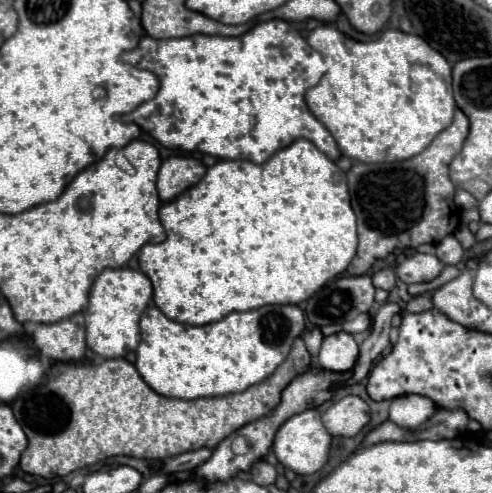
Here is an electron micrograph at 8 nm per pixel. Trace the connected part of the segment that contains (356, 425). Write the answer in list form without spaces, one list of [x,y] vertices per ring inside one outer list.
[[[344,396],[330,404],[322,422],[332,436],[356,436],[370,422],[370,408],[360,396]]]

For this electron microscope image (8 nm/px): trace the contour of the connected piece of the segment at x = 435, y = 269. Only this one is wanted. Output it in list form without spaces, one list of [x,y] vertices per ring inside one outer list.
[[[416,252],[416,254],[412,254],[412,256],[408,256],[402,262],[392,266],[396,276],[406,284],[430,282],[432,278],[436,278],[440,274],[442,268],[444,268],[444,264],[438,264],[436,256],[420,254],[420,252]]]

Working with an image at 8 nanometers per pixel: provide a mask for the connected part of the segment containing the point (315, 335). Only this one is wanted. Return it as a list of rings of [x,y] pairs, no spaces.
[[[312,328],[312,330],[308,330],[306,334],[304,334],[304,342],[306,342],[306,348],[308,348],[308,352],[312,354],[312,356],[318,356],[318,350],[320,350],[320,342],[322,342],[322,332],[320,332],[320,328]]]

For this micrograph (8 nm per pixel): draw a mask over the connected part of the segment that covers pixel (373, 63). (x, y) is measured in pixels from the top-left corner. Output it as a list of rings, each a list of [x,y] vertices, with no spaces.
[[[322,24],[308,36],[308,44],[322,56],[326,72],[322,80],[306,92],[310,112],[330,130],[342,156],[358,162],[400,162],[422,152],[438,132],[452,124],[454,96],[452,96],[452,66],[440,52],[434,52],[416,34],[400,30],[384,30],[380,38],[360,42],[344,36],[338,28]]]

